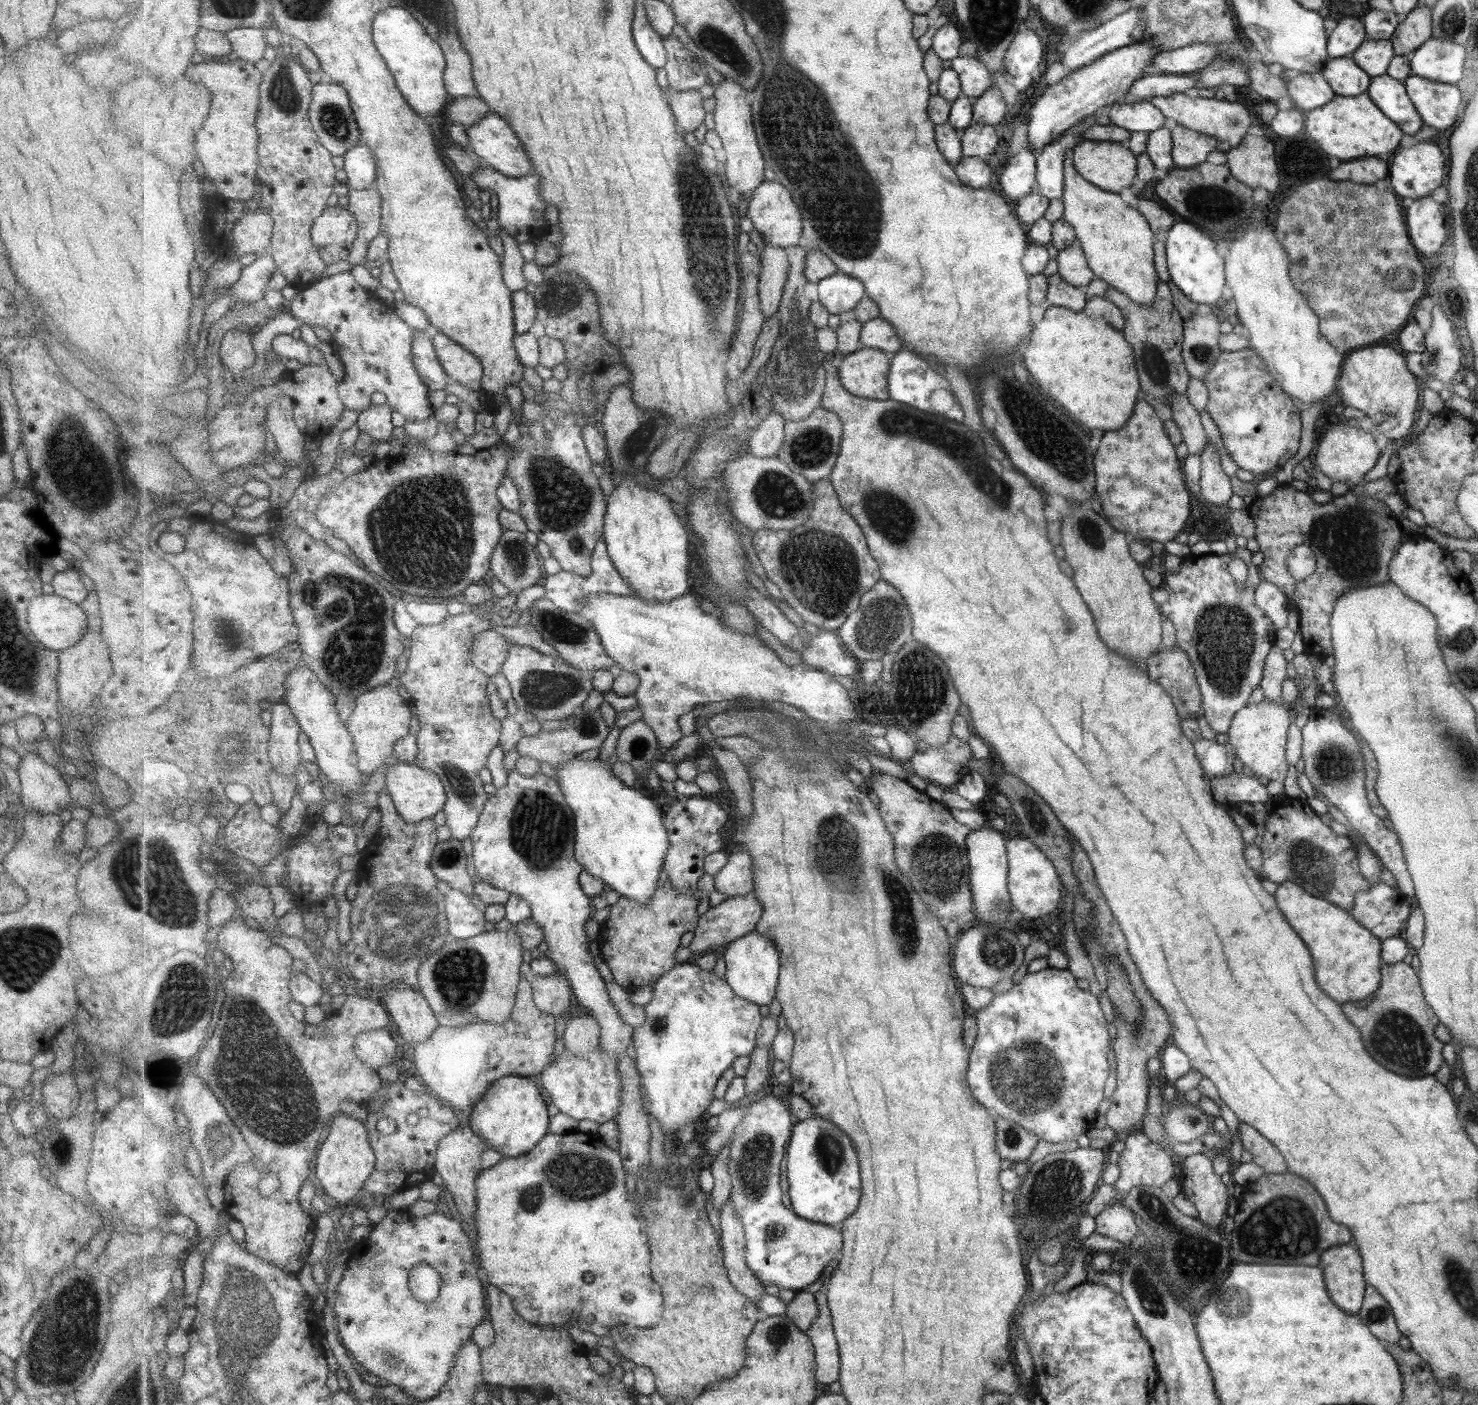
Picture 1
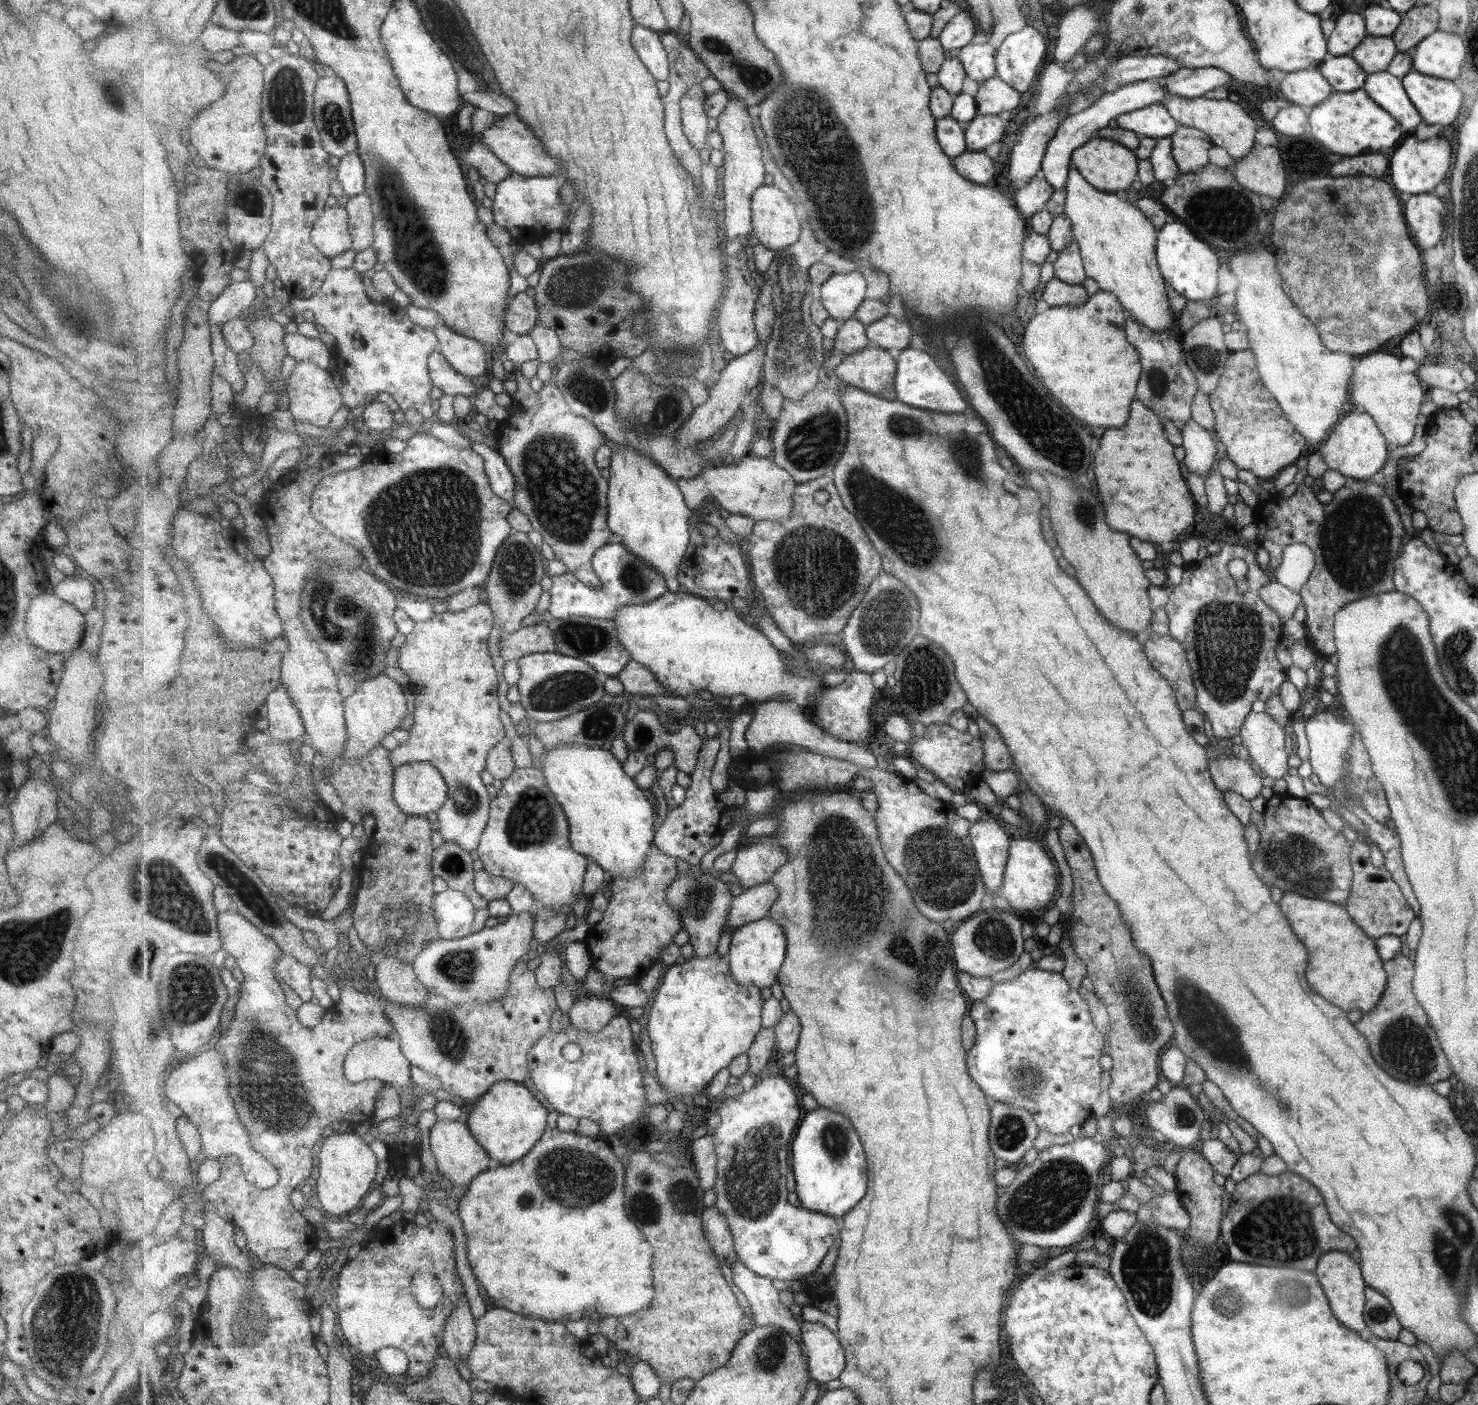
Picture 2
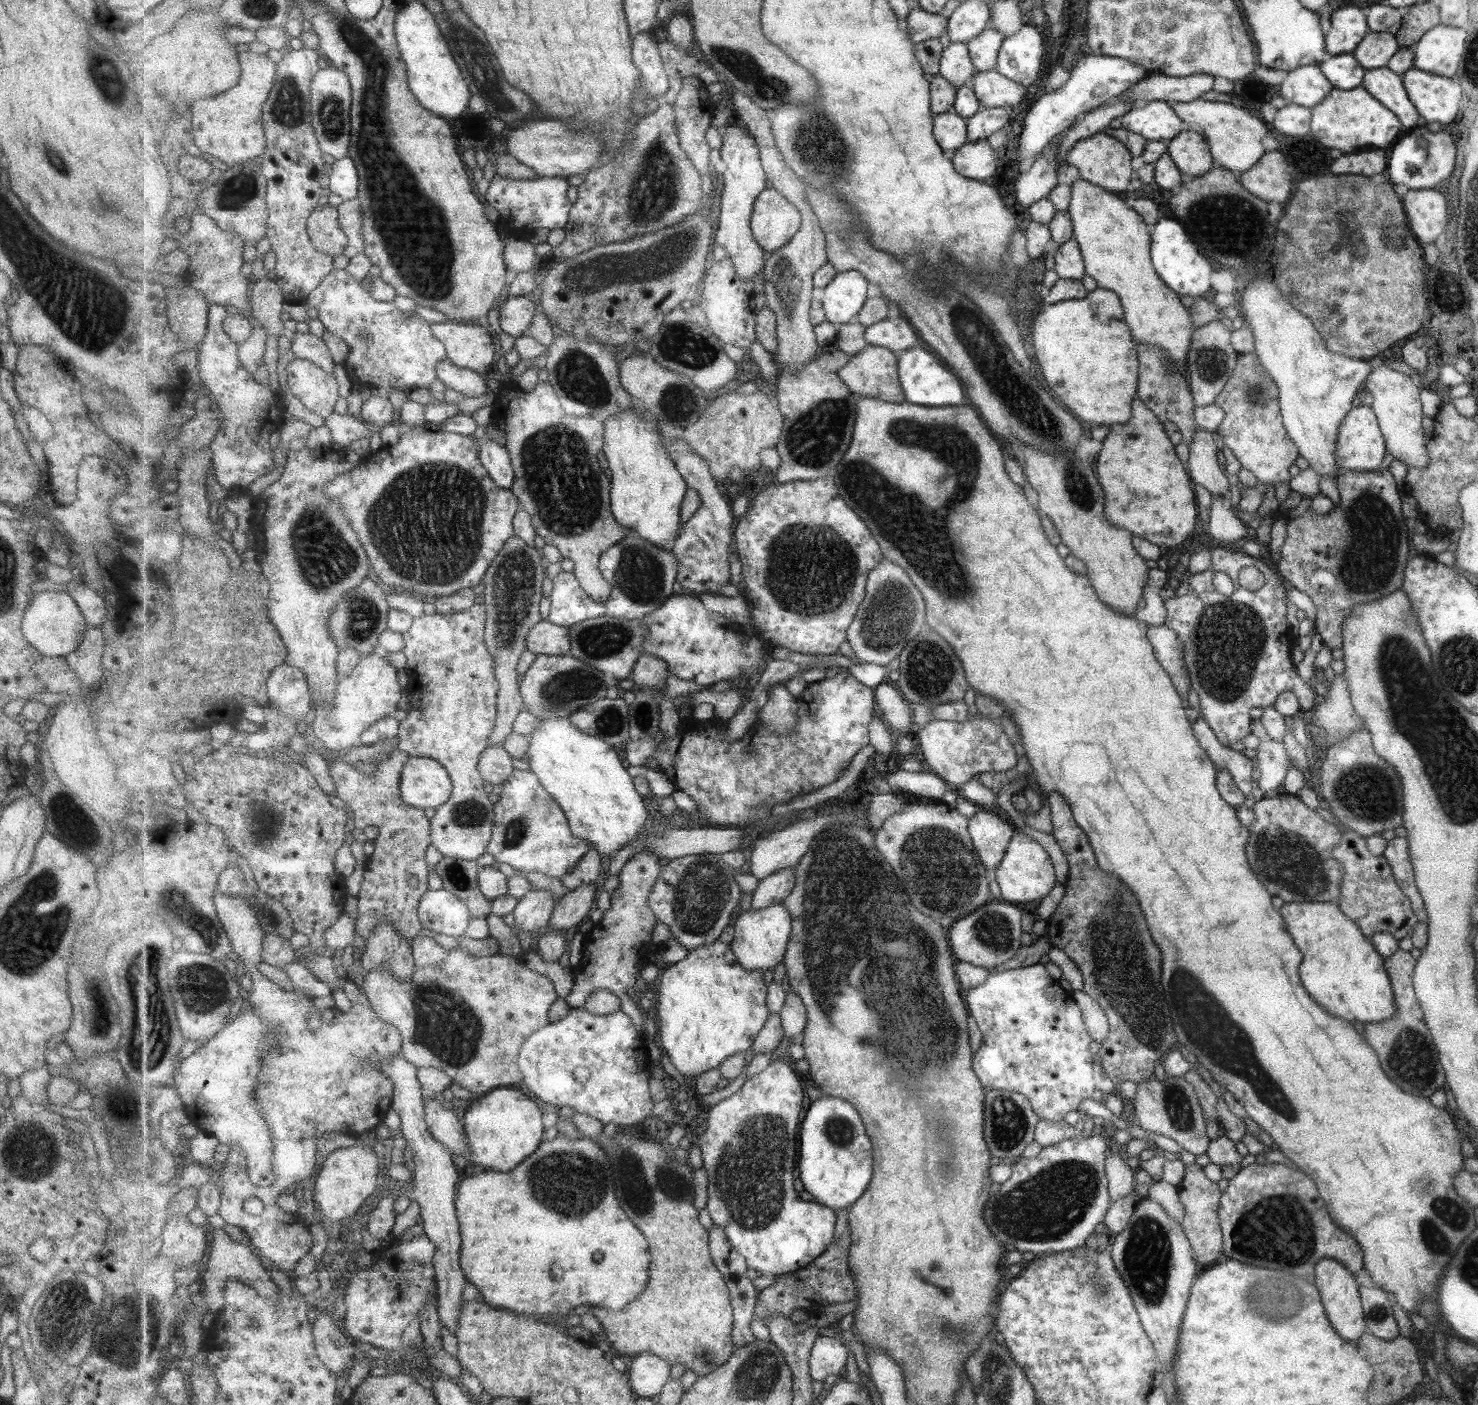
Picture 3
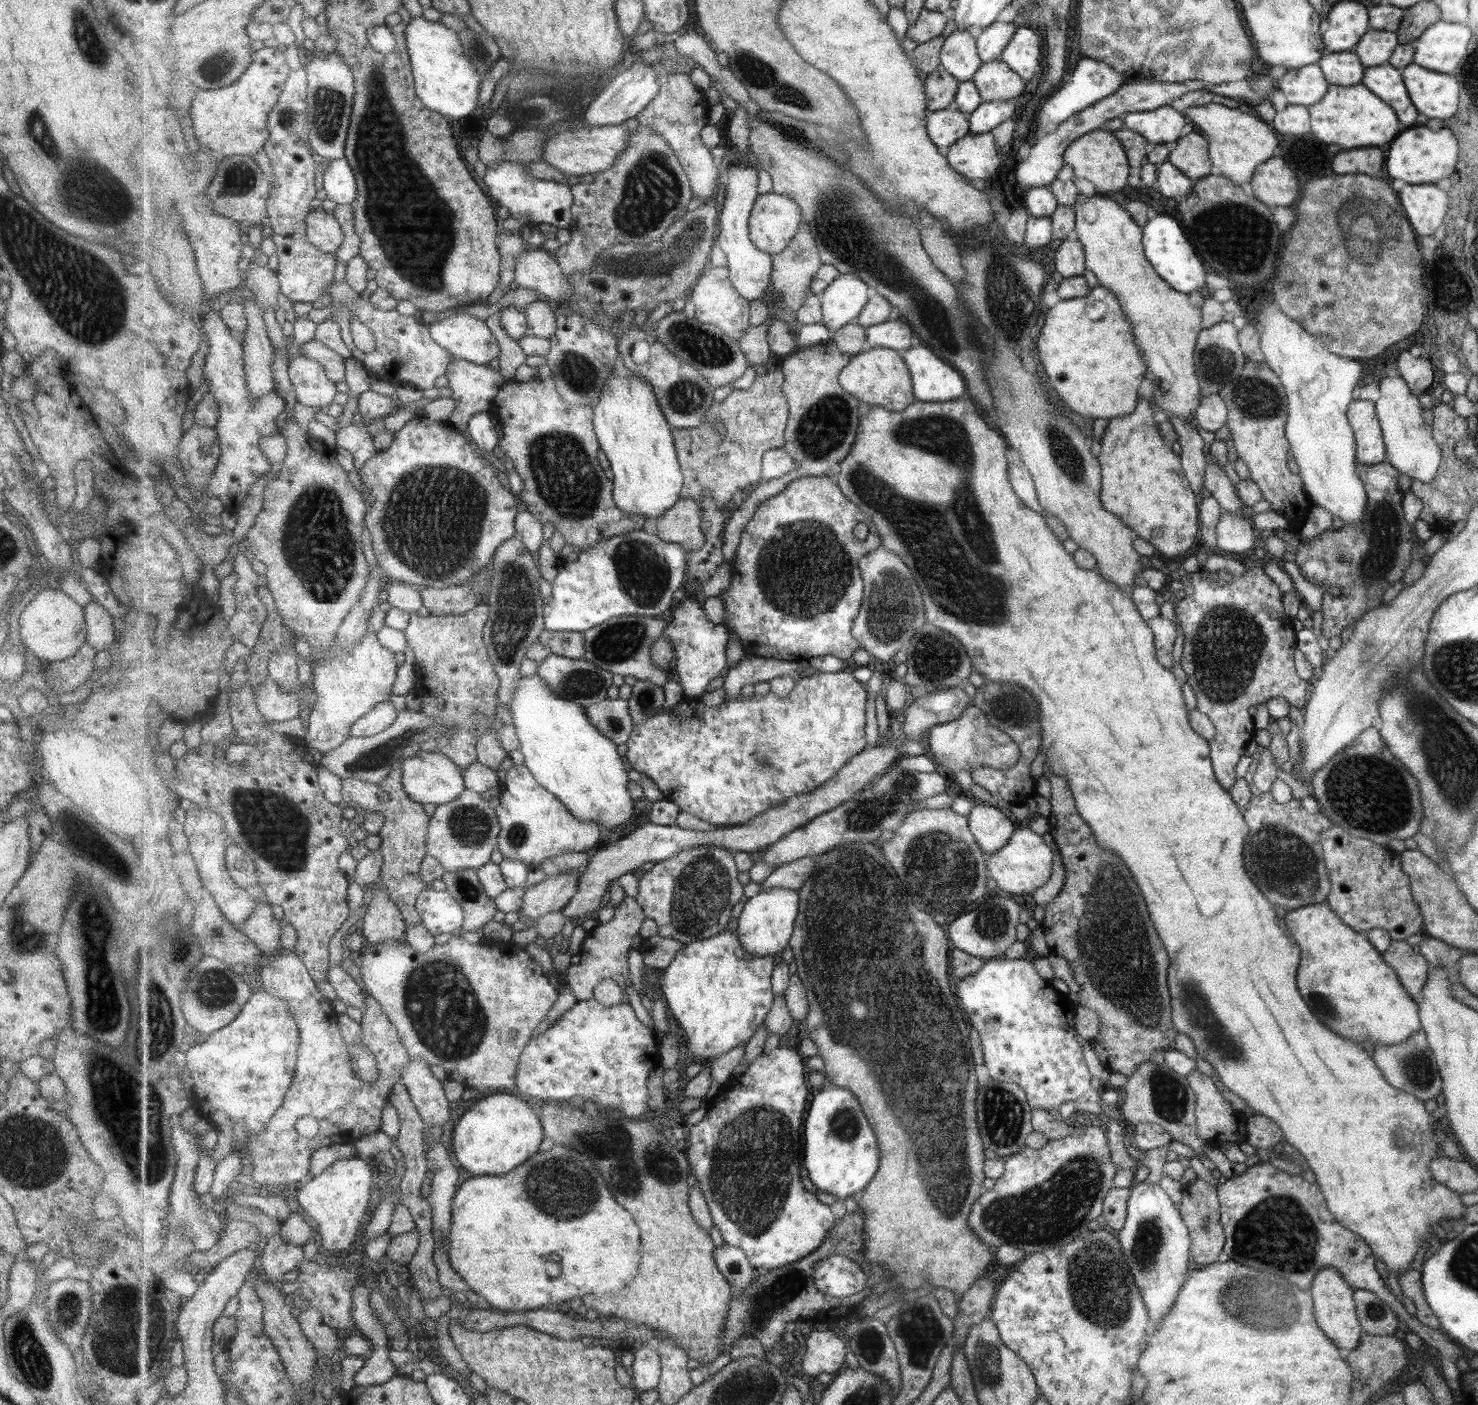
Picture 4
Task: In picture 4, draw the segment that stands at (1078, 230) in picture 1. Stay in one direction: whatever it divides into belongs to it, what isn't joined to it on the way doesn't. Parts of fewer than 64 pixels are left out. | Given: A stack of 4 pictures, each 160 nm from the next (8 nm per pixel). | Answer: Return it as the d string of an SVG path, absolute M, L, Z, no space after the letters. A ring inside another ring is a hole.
M1081 194L1072 204L1074 212L1074 230L1077 240L1081 243L1084 252L1084 267L1092 272L1097 279L1098 285L1110 290L1122 304L1122 312L1126 320L1130 321L1130 327L1134 329L1134 340L1139 342L1138 349L1142 353L1142 358L1147 366L1147 380L1153 388L1152 400L1155 408L1161 414L1175 417L1187 417L1193 419L1194 412L1201 402L1199 395L1199 383L1195 377L1193 367L1193 351L1195 348L1195 336L1201 330L1199 328L1199 307L1193 308L1187 302L1187 295L1175 292L1154 271L1150 261L1146 259L1145 249L1142 247L1143 228L1137 226L1129 213L1113 200L1100 194L1095 194L1091 198L1086 198Z

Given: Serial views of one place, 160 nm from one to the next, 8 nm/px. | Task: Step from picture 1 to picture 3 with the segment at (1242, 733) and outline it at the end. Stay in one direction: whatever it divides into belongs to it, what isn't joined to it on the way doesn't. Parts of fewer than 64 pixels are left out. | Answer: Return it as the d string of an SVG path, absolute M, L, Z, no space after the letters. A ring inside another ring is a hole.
M1259 719L1251 723L1250 733L1259 740L1253 758L1254 766L1260 772L1258 783L1254 784L1256 793L1275 789L1282 784L1287 768L1283 743L1272 739Z

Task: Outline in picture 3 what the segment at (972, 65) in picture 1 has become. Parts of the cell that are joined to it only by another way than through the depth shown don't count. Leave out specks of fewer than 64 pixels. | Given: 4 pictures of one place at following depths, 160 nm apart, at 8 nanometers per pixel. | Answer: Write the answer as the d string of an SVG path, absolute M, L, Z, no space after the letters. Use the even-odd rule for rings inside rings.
M988 28L975 39L966 43L969 60L975 72L991 70L996 66L996 54L1001 46L1003 37L995 30Z

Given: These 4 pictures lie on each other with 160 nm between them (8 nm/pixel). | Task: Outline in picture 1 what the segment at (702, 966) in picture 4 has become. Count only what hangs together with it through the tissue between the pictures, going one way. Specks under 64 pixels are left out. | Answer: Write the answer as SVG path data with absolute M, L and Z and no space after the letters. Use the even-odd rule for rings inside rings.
M687 962L679 963L671 972L663 974L659 980L654 984L654 990L652 993L652 999L645 1005L646 1019L641 1026L635 1028L633 1035L634 1048L636 1049L636 1065L642 1086L646 1090L648 1101L650 1102L650 1114L653 1115L660 1123L660 1128L663 1134L672 1134L675 1143L679 1140L676 1136L679 1134L679 1130L683 1126L687 1126L689 1122L701 1122L704 1121L703 1114L707 1112L707 1108L711 1106L711 1102L715 1100L715 1091L718 1087L719 1080L722 1079L724 1072L733 1067L733 1063L741 1057L750 1056L750 1054L758 1046L758 1032L762 1027L762 1021L765 1019L761 1015L761 1010L758 1004L745 1000L743 997L739 997L733 993L733 989L729 985L729 982L724 977L718 978L712 970L703 970L699 968L699 965L690 964Z

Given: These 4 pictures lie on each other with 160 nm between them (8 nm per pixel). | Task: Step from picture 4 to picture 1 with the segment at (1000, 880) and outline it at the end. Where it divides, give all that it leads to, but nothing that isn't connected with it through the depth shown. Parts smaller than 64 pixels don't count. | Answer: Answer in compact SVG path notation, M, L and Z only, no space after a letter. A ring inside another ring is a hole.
M1016 836L1007 841L1007 861L1010 872L1007 872L1007 888L1015 908L1024 918L1037 919L1051 914L1061 904L1061 882L1055 874L1053 862L1039 850L1038 845L1031 844L1023 836Z

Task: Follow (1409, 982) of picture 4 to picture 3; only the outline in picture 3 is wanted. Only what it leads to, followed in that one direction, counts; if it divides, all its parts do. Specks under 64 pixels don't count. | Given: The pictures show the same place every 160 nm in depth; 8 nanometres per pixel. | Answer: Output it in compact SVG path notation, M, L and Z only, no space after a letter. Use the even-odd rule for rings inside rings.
M1398 949L1385 959L1385 969L1389 974L1391 991L1394 994L1395 1014L1390 1019L1365 1024L1363 1034L1367 1036L1367 1044L1371 1044L1371 1048L1375 1048L1375 1052L1379 1052L1377 1057L1383 1072L1400 1089L1413 1094L1413 1096L1428 1097L1443 1086L1446 1082L1446 1075L1442 1068L1442 1063L1438 1059L1438 1051L1433 1037L1430 1035L1430 1029L1427 1028L1425 1021L1423 1021L1421 1005L1418 1003L1418 999L1413 996L1413 966L1415 966L1415 960L1407 954L1407 951L1402 951L1401 949Z

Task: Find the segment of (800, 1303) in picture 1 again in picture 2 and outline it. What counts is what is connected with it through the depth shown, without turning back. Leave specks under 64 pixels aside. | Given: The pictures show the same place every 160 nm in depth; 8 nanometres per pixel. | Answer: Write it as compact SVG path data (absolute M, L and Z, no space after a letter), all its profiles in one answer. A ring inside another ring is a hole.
M737 1256L731 1266L734 1284L742 1291L750 1304L752 1318L756 1326L765 1327L775 1325L787 1333L791 1333L793 1340L797 1340L807 1353L803 1342L802 1325L797 1322L796 1316L779 1300L780 1290L773 1286L773 1279L759 1276L753 1272Z

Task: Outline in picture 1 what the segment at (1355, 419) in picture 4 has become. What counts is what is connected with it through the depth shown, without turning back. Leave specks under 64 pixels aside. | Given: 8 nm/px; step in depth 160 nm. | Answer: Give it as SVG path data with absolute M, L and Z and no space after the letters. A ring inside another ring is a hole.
M1338 422L1329 427L1327 432L1319 438L1317 450L1315 450L1314 466L1319 469L1332 482L1345 482L1353 487L1361 482L1363 474L1369 472L1379 456L1379 448L1375 446L1369 432L1359 430L1359 427L1347 426L1347 423Z

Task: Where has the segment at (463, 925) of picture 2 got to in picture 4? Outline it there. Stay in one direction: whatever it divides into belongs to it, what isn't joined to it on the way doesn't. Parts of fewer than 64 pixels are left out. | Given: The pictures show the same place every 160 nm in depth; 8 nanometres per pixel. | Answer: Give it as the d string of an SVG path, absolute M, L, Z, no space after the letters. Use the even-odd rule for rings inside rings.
M426 889L419 896L416 909L421 914L424 926L433 936L451 935L451 932L460 930L465 923L463 905L446 891Z

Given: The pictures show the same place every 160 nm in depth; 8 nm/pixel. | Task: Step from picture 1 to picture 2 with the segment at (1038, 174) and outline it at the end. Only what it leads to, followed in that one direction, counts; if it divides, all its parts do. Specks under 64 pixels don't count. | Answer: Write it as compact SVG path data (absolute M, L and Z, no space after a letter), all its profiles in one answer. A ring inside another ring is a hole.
M1138 80L1126 85L1121 85L1113 90L1103 90L1094 102L1087 108L1074 114L1065 115L1058 124L1053 136L1048 140L1045 147L1040 169L1043 177L1053 191L1064 190L1064 184L1068 174L1068 164L1073 150L1089 139L1097 137L1097 131L1105 128L1109 120L1114 119L1119 114L1143 108L1144 106L1160 103L1165 98L1166 90L1156 80Z

